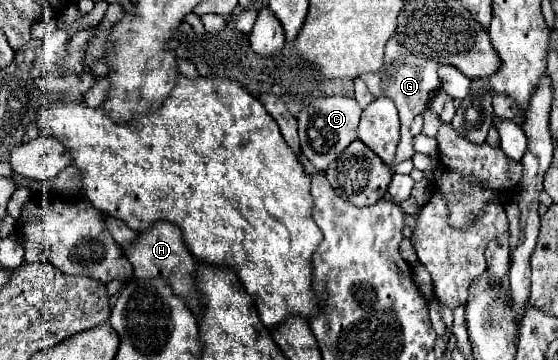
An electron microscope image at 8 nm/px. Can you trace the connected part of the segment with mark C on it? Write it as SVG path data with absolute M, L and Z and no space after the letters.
M321 96L299 112L297 126L299 126L301 148L317 170L325 172L327 166L333 160L337 160L337 156L351 144L351 140L357 138L359 116L361 116L359 104L355 102L355 98L347 96Z

